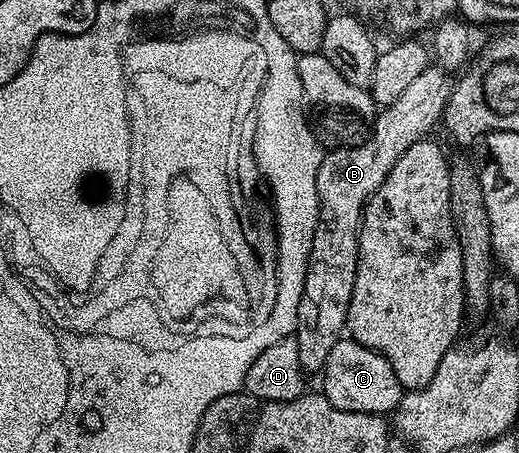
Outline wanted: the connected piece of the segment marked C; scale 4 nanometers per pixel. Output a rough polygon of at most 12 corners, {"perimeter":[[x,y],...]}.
{"perimeter":[[350,336],[329,352],[321,393],[390,415],[405,393],[385,356]]}

